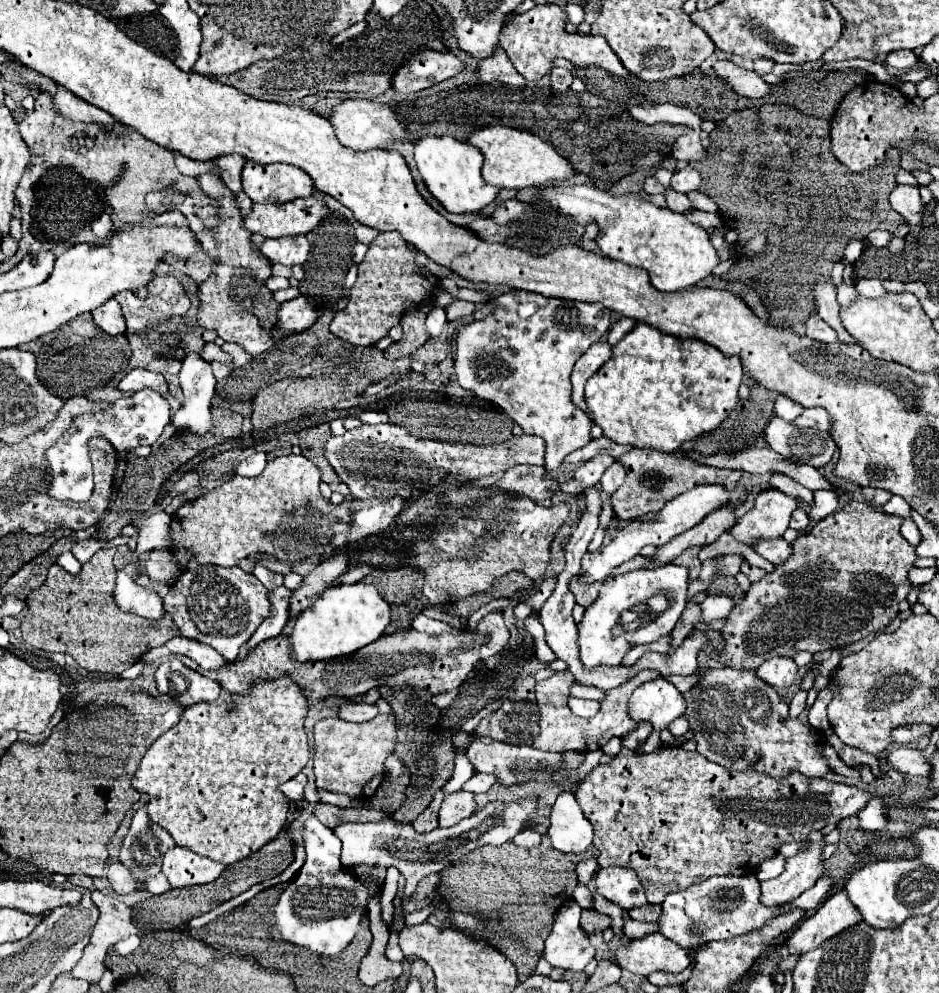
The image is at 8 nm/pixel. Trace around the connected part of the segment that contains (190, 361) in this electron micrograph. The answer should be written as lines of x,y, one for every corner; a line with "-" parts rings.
188,354
184,360
182,360
182,370
180,370
180,386
182,386
182,392
184,392
184,402
182,406
174,412
172,416
172,426
174,430
178,432
188,432
188,434
196,434
196,436
202,436
206,434
210,428
212,428
212,398
214,398
214,392
216,392
216,378
212,374
212,368
210,368
210,362
202,360
200,354

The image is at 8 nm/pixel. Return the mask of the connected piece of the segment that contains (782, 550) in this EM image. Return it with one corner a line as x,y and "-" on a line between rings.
782,536
778,540
760,540
758,544
750,544
750,548
754,548
762,558
770,560
772,564
780,564
792,554
790,544

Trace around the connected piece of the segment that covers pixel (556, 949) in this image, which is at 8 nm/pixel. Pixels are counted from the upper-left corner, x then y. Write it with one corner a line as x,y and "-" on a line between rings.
568,900
556,912
554,926
546,938
542,956
554,966
564,970
584,970
584,966
594,958
594,948
588,936
580,930
582,908

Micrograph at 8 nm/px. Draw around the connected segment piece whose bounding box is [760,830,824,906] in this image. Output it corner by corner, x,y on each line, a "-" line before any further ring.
812,832
810,840
804,840
806,848
794,858
786,860
786,868
778,878
760,882
762,886
762,904
778,906
798,898
802,892
812,888
824,872
824,834

